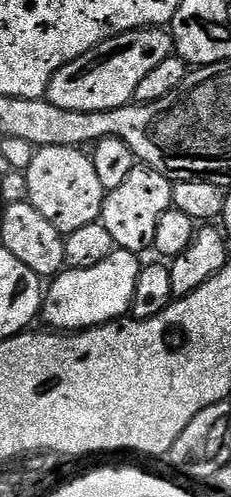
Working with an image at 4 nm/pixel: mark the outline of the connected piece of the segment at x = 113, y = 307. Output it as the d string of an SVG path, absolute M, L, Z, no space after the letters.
M116 248L108 258L101 260L101 264L93 264L93 268L60 270L46 287L42 321L47 321L44 323L50 329L60 332L88 330L94 326L104 326L106 322L120 321L130 311L133 288L137 288L140 269L140 255Z

